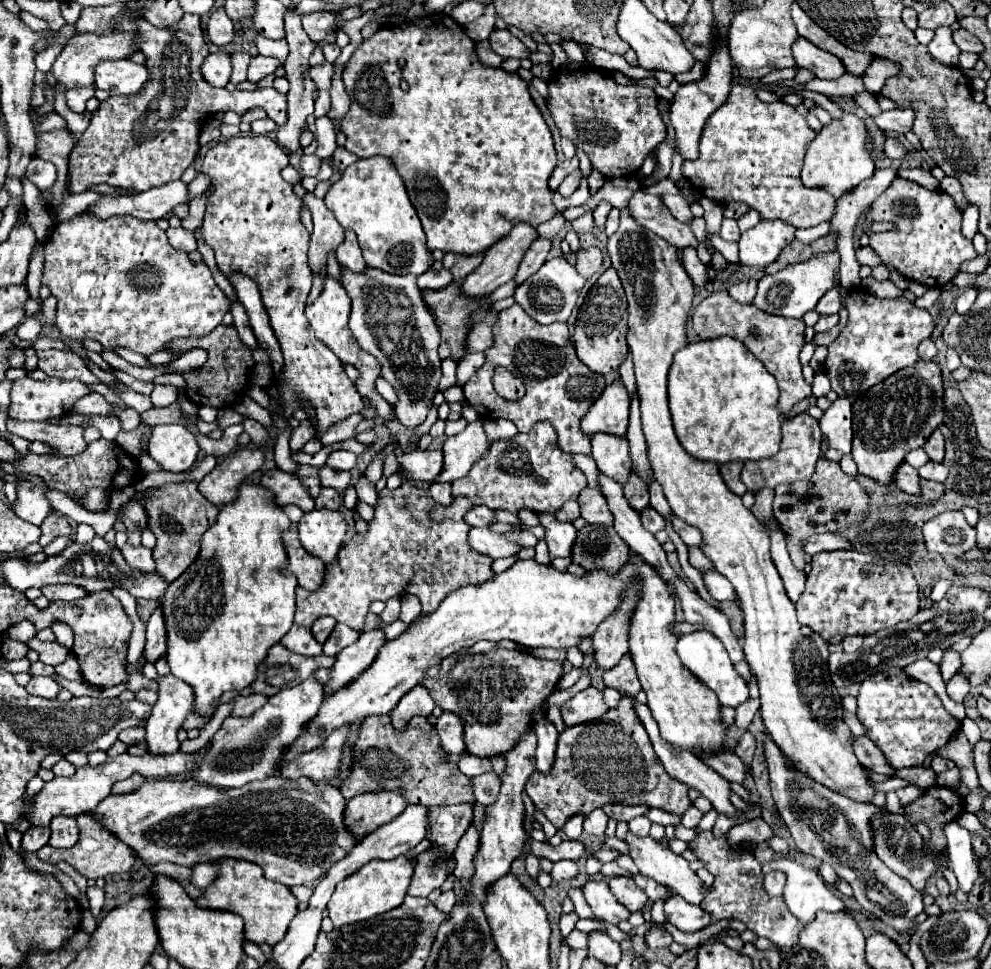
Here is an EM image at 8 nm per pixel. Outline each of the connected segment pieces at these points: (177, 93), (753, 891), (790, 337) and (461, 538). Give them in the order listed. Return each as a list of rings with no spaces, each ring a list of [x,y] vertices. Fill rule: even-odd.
[[[185,14],[183,20],[173,24],[171,28],[155,28],[147,20],[137,20],[139,26],[139,50],[147,56],[147,70],[151,72],[151,80],[147,88],[135,96],[111,96],[107,102],[101,102],[99,110],[93,112],[89,128],[83,132],[81,140],[69,154],[69,184],[67,190],[71,194],[79,194],[89,190],[97,184],[111,184],[121,188],[135,188],[137,192],[163,186],[167,182],[179,180],[181,174],[193,162],[199,146],[199,124],[215,112],[233,110],[243,116],[249,108],[259,106],[265,108],[267,116],[277,124],[283,126],[287,122],[287,96],[279,94],[275,88],[259,88],[257,92],[241,92],[241,90],[225,90],[225,88],[211,88],[199,68],[209,54],[203,30],[199,26],[199,16]]]
[[[711,830],[697,832],[695,840],[689,842],[687,846],[715,876],[713,888],[701,904],[701,908],[711,916],[711,924],[715,924],[715,920],[725,920],[725,916],[729,916],[741,920],[749,930],[753,930],[757,936],[765,936],[781,950],[789,950],[799,942],[799,932],[803,924],[789,912],[783,896],[769,896],[765,892],[761,864],[755,860],[751,852],[735,852],[735,848],[727,842],[725,836],[715,838]]]
[[[721,290],[721,292],[707,296],[695,308],[693,330],[699,334],[701,340],[711,340],[711,338],[719,338],[719,336],[731,336],[731,338],[741,340],[749,348],[749,352],[753,352],[753,356],[763,362],[767,372],[775,376],[779,390],[781,390],[779,404],[781,404],[783,416],[787,416],[789,410],[797,402],[811,396],[811,386],[805,382],[805,378],[801,374],[801,364],[799,364],[799,352],[805,346],[803,320],[767,314],[767,312],[759,310],[755,304],[739,304],[737,300],[733,300],[727,294],[727,290]]]
[[[403,484],[403,486],[395,488],[395,490],[387,490],[387,488],[377,490],[377,504],[375,504],[375,514],[373,514],[373,518],[371,518],[371,522],[369,522],[369,532],[367,532],[367,534],[357,534],[353,540],[345,542],[345,544],[341,546],[339,554],[337,554],[337,560],[331,562],[331,564],[325,564],[325,578],[323,578],[323,584],[321,584],[319,590],[307,592],[307,590],[303,590],[301,586],[297,588],[297,612],[295,612],[295,622],[297,622],[297,624],[303,624],[303,626],[307,626],[307,628],[311,628],[311,624],[313,624],[317,618],[321,618],[321,616],[333,616],[337,622],[343,622],[343,624],[347,624],[349,628],[357,630],[357,632],[363,632],[363,630],[365,630],[365,616],[367,616],[369,604],[371,604],[373,600],[383,600],[383,602],[387,602],[387,600],[393,598],[393,596],[401,598],[401,596],[413,594],[413,596],[417,596],[419,602],[421,602],[421,612],[427,614],[427,612],[433,612],[433,610],[445,600],[445,596],[447,596],[449,592],[453,592],[453,590],[457,590],[457,588],[463,588],[463,586],[469,586],[469,584],[483,584],[483,582],[491,580],[491,578],[495,576],[495,572],[491,570],[493,560],[491,560],[489,556],[481,554],[481,552],[475,552],[475,550],[469,546],[469,542],[467,542],[467,536],[469,536],[471,526],[465,522],[465,514],[467,514],[471,508],[473,508],[473,502],[471,502],[467,496],[453,496],[453,502],[451,502],[449,506],[443,506],[443,504],[437,504],[437,502],[431,498],[429,490],[421,490],[421,488],[417,488],[417,486],[413,486],[413,484]]]

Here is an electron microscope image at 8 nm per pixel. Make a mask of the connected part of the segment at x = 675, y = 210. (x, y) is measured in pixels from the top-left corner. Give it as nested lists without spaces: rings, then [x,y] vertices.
[[[665,194],[665,196],[661,196],[663,198],[663,204],[669,208],[669,212],[679,220],[679,222],[683,222],[683,224],[691,224],[693,222],[693,214],[691,214],[691,210],[689,210],[689,202],[683,198],[683,196],[669,196],[669,194]]]

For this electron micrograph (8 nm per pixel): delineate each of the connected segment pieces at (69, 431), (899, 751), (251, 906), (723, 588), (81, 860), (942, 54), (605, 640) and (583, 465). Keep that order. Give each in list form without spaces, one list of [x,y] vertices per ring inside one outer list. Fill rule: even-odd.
[[[7,416],[7,430],[27,440],[41,440],[55,450],[57,456],[77,456],[87,448],[83,428],[79,426],[51,426],[47,422],[19,422]]]
[[[887,668],[863,680],[857,704],[857,716],[867,736],[885,752],[887,760],[897,770],[921,766],[923,760],[931,752],[943,748],[961,726],[961,722],[943,708],[941,698],[931,686],[911,678],[903,668]]]
[[[223,860],[219,862],[219,880],[211,884],[207,892],[197,900],[197,906],[209,910],[227,910],[239,914],[245,920],[245,938],[257,946],[275,946],[287,934],[289,922],[297,914],[297,898],[291,890],[279,882],[267,880],[263,868],[245,860]]]
[[[717,570],[703,572],[703,582],[705,582],[707,592],[709,592],[715,600],[719,600],[719,602],[733,602],[733,604],[737,604],[737,606],[741,608],[739,598],[737,598],[733,586],[731,586]]]
[[[83,814],[77,818],[79,822],[79,842],[73,848],[67,850],[59,850],[59,848],[51,848],[51,846],[43,846],[37,852],[37,858],[49,864],[57,864],[57,862],[67,862],[71,864],[83,878],[87,880],[97,880],[103,876],[113,876],[113,874],[123,874],[123,872],[131,872],[133,864],[135,864],[135,852],[123,844],[117,836],[113,836],[111,832],[107,832],[91,814]]]
[[[937,28],[935,38],[927,46],[931,50],[931,56],[943,64],[957,66],[959,64],[959,54],[961,50],[955,46],[951,38],[951,28]]]
[[[631,588],[631,596],[627,596],[627,604],[611,616],[611,620],[605,620],[599,624],[595,636],[593,636],[593,648],[595,648],[595,664],[597,670],[605,672],[619,664],[623,654],[627,654],[627,616],[631,616],[631,604],[635,604],[635,592],[639,588]]]
[[[571,454],[573,460],[575,460],[575,466],[581,468],[581,472],[587,476],[587,484],[593,486],[593,488],[599,488],[599,482],[597,482],[597,464],[593,460],[593,456],[583,456],[583,454]]]

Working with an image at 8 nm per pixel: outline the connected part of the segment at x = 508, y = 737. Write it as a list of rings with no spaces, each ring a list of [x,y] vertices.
[[[491,650],[485,654],[467,656],[457,652],[441,660],[441,670],[435,678],[423,678],[423,684],[435,704],[443,712],[451,712],[463,720],[465,748],[469,754],[489,758],[509,752],[521,734],[531,728],[529,710],[543,704],[555,690],[561,678],[561,662],[535,658],[519,650]]]

